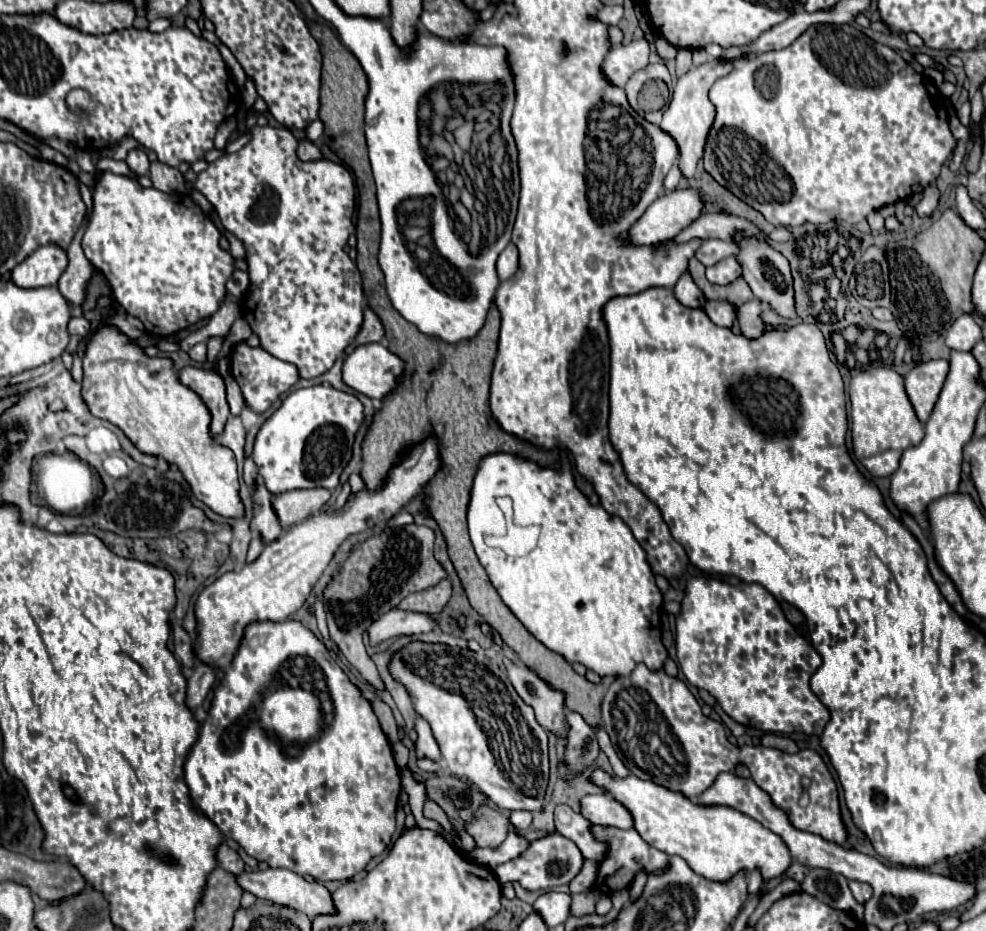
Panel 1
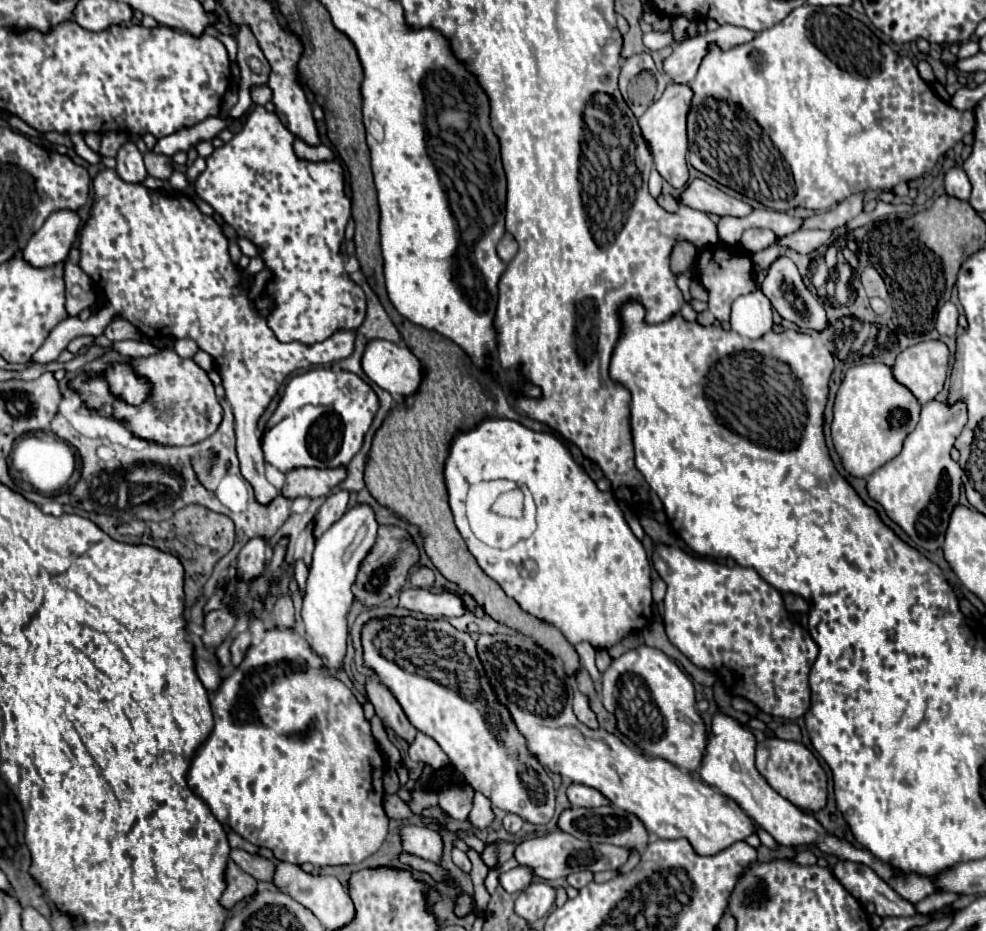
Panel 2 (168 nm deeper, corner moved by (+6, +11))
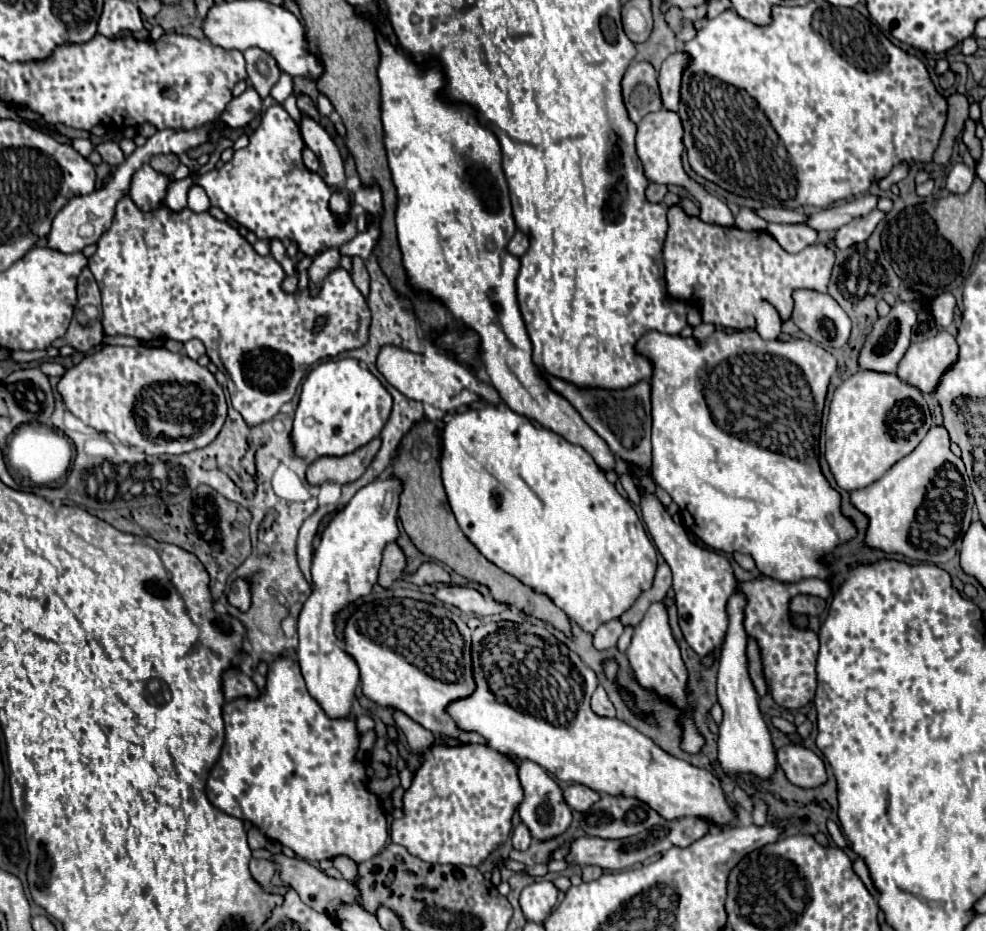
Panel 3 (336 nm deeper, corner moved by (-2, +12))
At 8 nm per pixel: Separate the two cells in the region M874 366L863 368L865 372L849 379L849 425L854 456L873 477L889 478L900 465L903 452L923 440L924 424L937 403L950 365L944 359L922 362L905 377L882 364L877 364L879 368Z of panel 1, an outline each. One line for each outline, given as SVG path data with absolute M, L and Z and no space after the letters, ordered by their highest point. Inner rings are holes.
M935 359L913 367L904 377L907 397L913 405L917 419L923 424L930 418L949 369L948 360Z
M877 364L879 368L873 368L874 366L863 368L865 372L849 379L848 398L851 404L849 425L854 456L873 477L889 478L900 465L903 452L920 444L925 436L925 430L907 397L904 376L882 364Z

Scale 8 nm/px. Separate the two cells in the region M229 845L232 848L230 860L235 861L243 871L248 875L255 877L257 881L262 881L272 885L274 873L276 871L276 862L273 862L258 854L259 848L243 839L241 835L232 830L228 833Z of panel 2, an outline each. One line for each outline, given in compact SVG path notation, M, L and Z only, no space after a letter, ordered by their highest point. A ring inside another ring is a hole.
M232 830L228 833L228 841L232 849L241 849L253 854L258 854L259 852L260 847L253 845L253 843L250 843L247 839L243 839L241 835L234 833Z
M232 849L230 860L235 861L243 871L255 877L257 881L267 881L272 885L277 867L276 862L261 857L259 854L248 853L248 851L241 849Z

